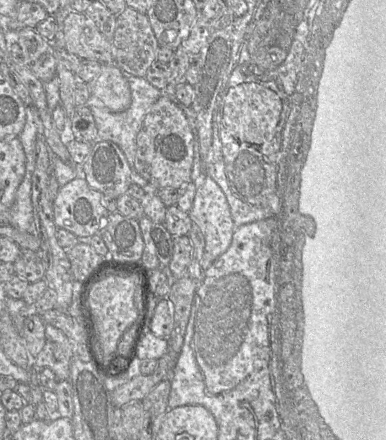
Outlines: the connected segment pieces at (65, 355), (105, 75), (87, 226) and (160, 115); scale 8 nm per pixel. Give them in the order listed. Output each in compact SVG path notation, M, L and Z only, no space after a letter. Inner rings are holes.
M46 324L45 345L35 357L34 368L49 368L58 381L69 380L73 360L73 344L57 327Z
M114 63L102 64L98 75L88 84L91 96L112 112L123 112L131 104L127 75Z
M79 175L59 187L53 202L53 214L58 228L63 228L78 238L90 238L99 233L110 212L104 205L102 194L91 188L86 180Z
M168 96L160 97L146 114L136 145L136 171L157 189L180 189L192 182L194 134L183 111Z

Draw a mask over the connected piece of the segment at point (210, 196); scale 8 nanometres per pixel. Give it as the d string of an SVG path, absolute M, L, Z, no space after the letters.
M202 172L200 176L194 180L194 184L196 192L188 214L193 224L201 230L205 239L201 268L206 270L229 248L237 226L232 219L226 196L214 180Z

